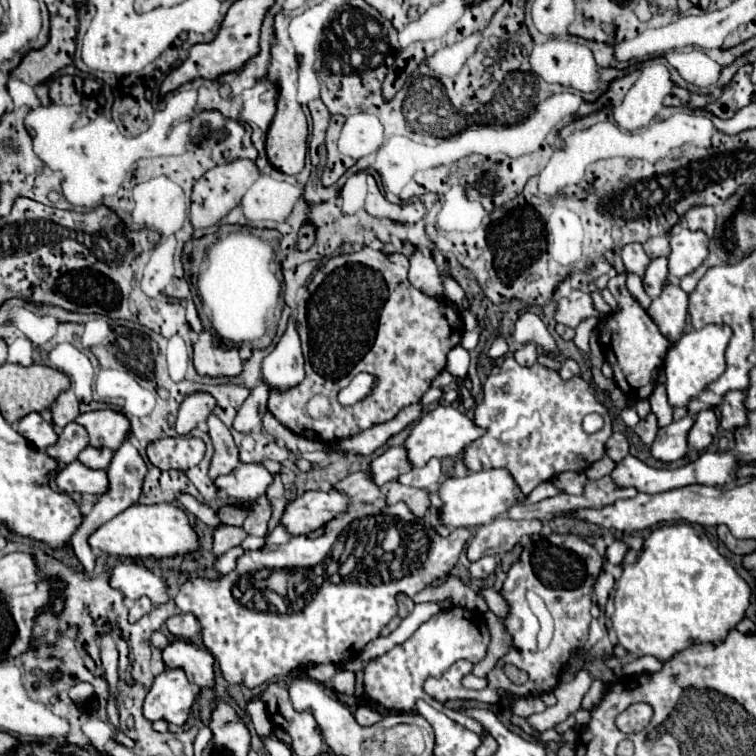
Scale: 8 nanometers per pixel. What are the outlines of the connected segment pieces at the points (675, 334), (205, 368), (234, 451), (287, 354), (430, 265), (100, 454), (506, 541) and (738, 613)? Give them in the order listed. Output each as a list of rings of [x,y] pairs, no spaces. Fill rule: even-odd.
[[[668,283],[658,299],[652,301],[648,309],[650,317],[662,331],[662,335],[670,341],[670,347],[678,343],[684,333],[686,317],[688,317],[688,293],[680,287]]]
[[[202,331],[194,345],[194,367],[198,375],[238,377],[242,373],[242,359],[236,349],[218,345],[212,333]]]
[[[216,415],[208,417],[210,427],[210,439],[214,443],[214,457],[210,465],[210,477],[216,479],[218,475],[228,475],[238,467],[238,447],[234,445],[234,439],[230,435],[230,429],[218,421]]]
[[[288,323],[286,333],[276,349],[262,361],[262,377],[270,391],[288,391],[304,379],[304,357],[300,351],[300,337],[294,323]]]
[[[416,251],[410,257],[408,281],[416,289],[420,289],[426,297],[432,297],[432,299],[438,299],[438,301],[444,299],[444,285],[442,285],[442,279],[440,279],[440,271],[438,271],[434,259],[422,255],[420,251]]]
[[[86,447],[80,453],[78,461],[84,463],[88,469],[106,469],[112,461],[112,455],[114,453],[110,453],[110,449],[90,449],[90,447]]]
[[[498,517],[488,525],[476,529],[468,543],[468,559],[478,561],[484,555],[500,555],[512,551],[522,535],[532,535],[540,531],[538,521],[514,521],[508,517]]]
[[[688,523],[666,525],[652,531],[652,535],[644,541],[636,563],[624,565],[622,577],[616,581],[616,611],[612,615],[612,627],[616,631],[618,643],[636,657],[654,655],[660,661],[670,661],[676,653],[688,649],[694,643],[722,643],[726,635],[744,619],[748,603],[750,587],[736,573],[729,560],[718,553],[708,537],[700,535]]]

